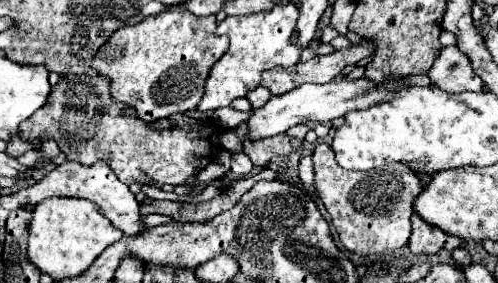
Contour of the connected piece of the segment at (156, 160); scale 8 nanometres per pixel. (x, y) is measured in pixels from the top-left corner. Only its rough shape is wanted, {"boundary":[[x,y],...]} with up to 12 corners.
{"boundary":[[63,79],[21,123],[69,161],[105,161],[125,185],[199,173],[217,127],[155,131],[133,109],[93,111],[87,85]]}

